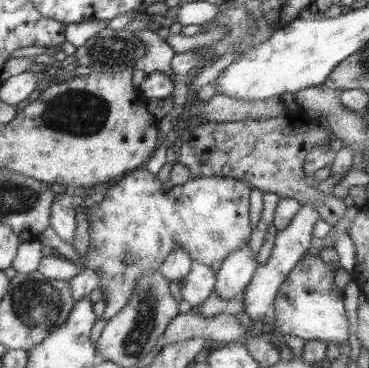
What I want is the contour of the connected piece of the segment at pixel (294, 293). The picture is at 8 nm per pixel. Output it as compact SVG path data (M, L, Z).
M305 254L279 286L273 300L274 328L282 335L336 343L347 339L347 316L342 292L334 284L334 274L319 257Z

